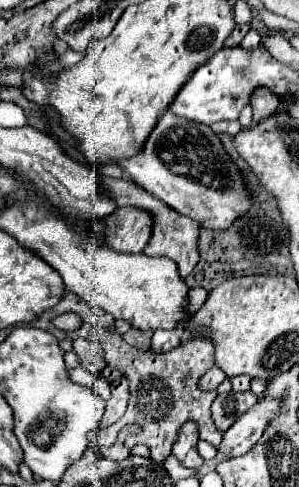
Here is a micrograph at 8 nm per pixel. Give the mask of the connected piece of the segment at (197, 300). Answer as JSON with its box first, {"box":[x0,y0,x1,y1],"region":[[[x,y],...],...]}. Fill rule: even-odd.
{"box":[187,287,207,315],"region":[[[193,287],[189,291],[189,309],[187,311],[193,315],[205,301],[207,301],[207,291],[203,287]]]}

